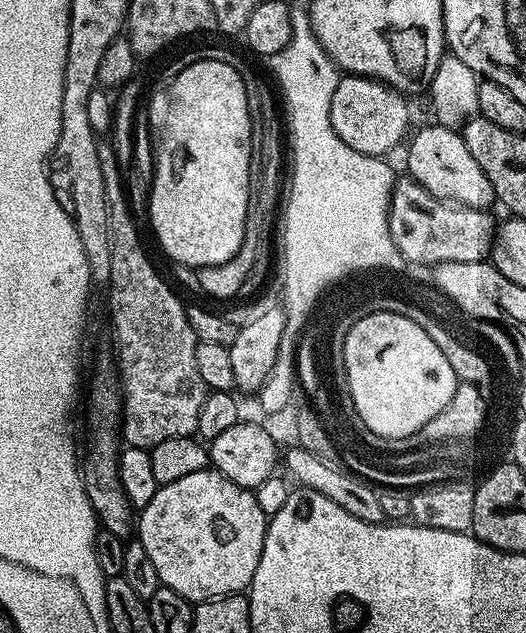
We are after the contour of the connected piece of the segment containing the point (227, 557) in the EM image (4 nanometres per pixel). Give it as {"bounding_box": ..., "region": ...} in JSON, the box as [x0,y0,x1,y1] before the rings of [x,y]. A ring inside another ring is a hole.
{"bounding_box":[138,467,269,602],"region":[[[211,467],[198,474],[186,474],[178,482],[161,484],[154,498],[138,512],[138,538],[158,570],[163,587],[182,594],[193,602],[214,600],[222,596],[235,596],[251,588],[254,570],[264,549],[264,535],[268,533],[269,517],[256,501],[253,489],[243,488]]]}

